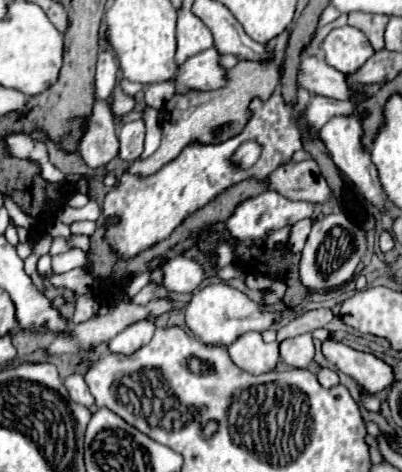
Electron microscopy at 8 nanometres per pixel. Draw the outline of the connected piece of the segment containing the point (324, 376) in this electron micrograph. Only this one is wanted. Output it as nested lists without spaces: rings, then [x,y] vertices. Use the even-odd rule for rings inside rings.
[[[322,368],[318,372],[318,382],[324,386],[324,388],[330,388],[330,386],[336,386],[338,384],[338,374],[330,368]]]

